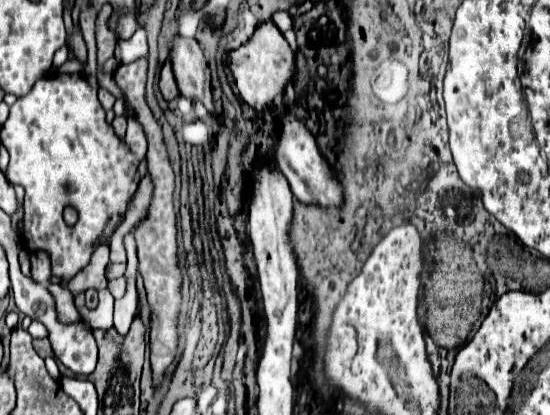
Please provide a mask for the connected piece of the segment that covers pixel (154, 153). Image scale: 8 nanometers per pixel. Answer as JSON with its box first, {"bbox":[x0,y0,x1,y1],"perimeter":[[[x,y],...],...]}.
{"bbox":[114,59,182,389],"perimeter":[[[138,59],[130,65],[120,65],[114,73],[116,83],[126,95],[126,103],[134,107],[138,121],[142,123],[148,135],[148,171],[154,181],[154,199],[148,211],[148,217],[138,225],[134,231],[138,243],[138,259],[140,259],[140,273],[144,277],[148,305],[152,311],[152,329],[150,329],[150,361],[152,361],[152,381],[154,389],[162,385],[164,371],[174,363],[178,355],[178,319],[180,319],[180,305],[182,305],[182,261],[178,257],[178,227],[176,227],[176,211],[174,211],[174,171],[170,165],[168,149],[162,135],[162,125],[154,119],[152,109],[146,101],[146,73],[148,61]]]}

